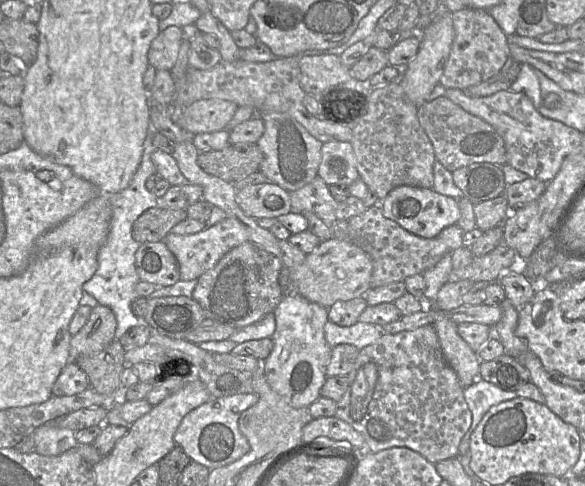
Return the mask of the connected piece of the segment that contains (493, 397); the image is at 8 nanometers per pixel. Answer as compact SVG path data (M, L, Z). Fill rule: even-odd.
M481 378L464 388L463 395L472 412L472 423L468 431L475 430L492 406L518 397L514 391L505 391Z

